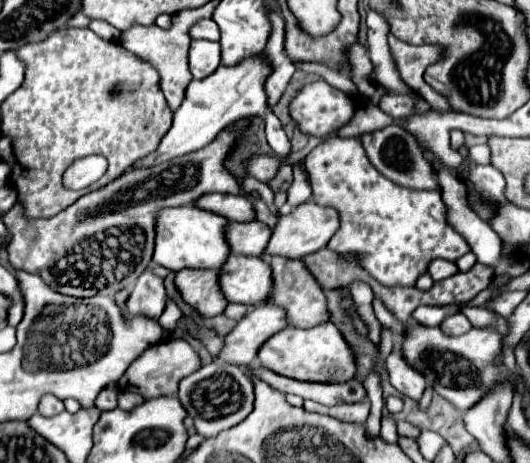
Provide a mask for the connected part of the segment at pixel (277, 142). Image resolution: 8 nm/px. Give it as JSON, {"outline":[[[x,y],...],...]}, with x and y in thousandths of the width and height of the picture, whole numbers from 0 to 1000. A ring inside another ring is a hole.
{"outline":[[[477,121],[474,130],[458,130],[458,138],[447,138],[443,147],[413,143],[402,160],[379,173],[360,173],[353,194],[349,194],[349,216],[338,229],[338,238],[326,246],[326,272],[319,285],[308,294],[300,320],[262,346],[255,359],[270,354],[300,354],[308,346],[323,346],[323,337],[342,337],[345,328],[364,328],[368,320],[391,315],[421,276],[432,268],[464,253],[492,253],[500,261],[500,292],[508,315],[530,333],[545,337],[549,311],[545,298],[538,294],[530,263],[523,251],[504,229],[500,199],[496,199],[496,173],[504,168],[504,138],[496,138],[496,121]]]}

